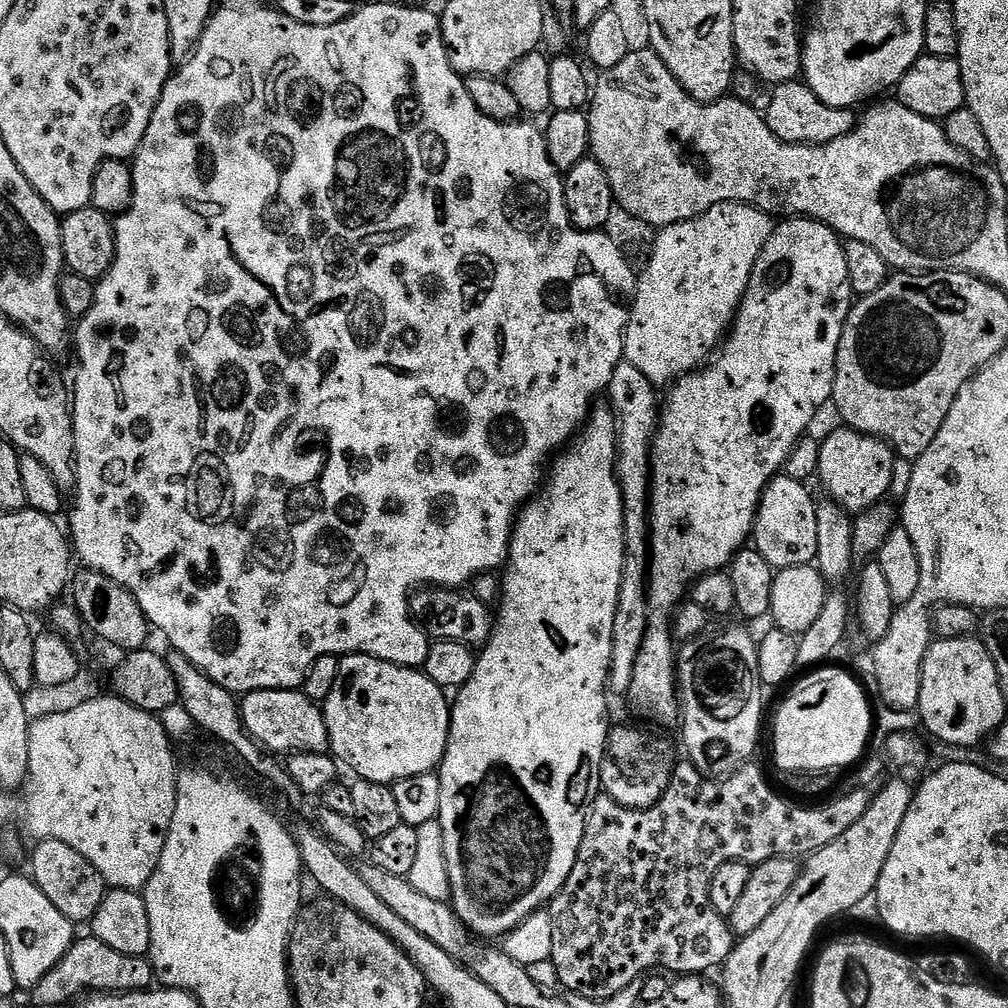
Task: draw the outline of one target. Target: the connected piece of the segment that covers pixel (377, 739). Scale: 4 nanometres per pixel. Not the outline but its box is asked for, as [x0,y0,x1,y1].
[322,654,450,786]

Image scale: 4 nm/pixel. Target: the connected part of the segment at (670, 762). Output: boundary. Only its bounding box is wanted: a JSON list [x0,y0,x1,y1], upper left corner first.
[600,724,678,806]

